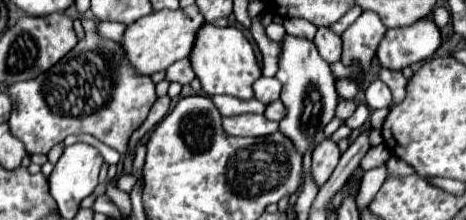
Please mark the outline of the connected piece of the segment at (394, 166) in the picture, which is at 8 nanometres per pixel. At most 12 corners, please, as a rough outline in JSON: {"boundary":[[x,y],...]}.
{"boundary":[[394,155],[386,166],[388,177],[406,177],[415,173],[410,165]]}

